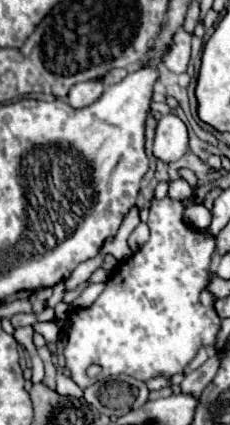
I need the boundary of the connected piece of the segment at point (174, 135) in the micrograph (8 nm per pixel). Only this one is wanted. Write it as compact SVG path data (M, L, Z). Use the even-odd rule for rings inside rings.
M163 115L157 121L155 139L153 139L153 155L163 161L171 163L181 159L189 151L187 147L187 127L177 115Z

